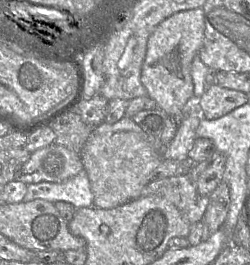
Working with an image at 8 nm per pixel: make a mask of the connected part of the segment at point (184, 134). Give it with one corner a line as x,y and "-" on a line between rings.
193,96
183,108
185,117
177,129
171,143
164,148
164,158
184,160
188,158
188,152
196,137
202,115
199,113
198,98

